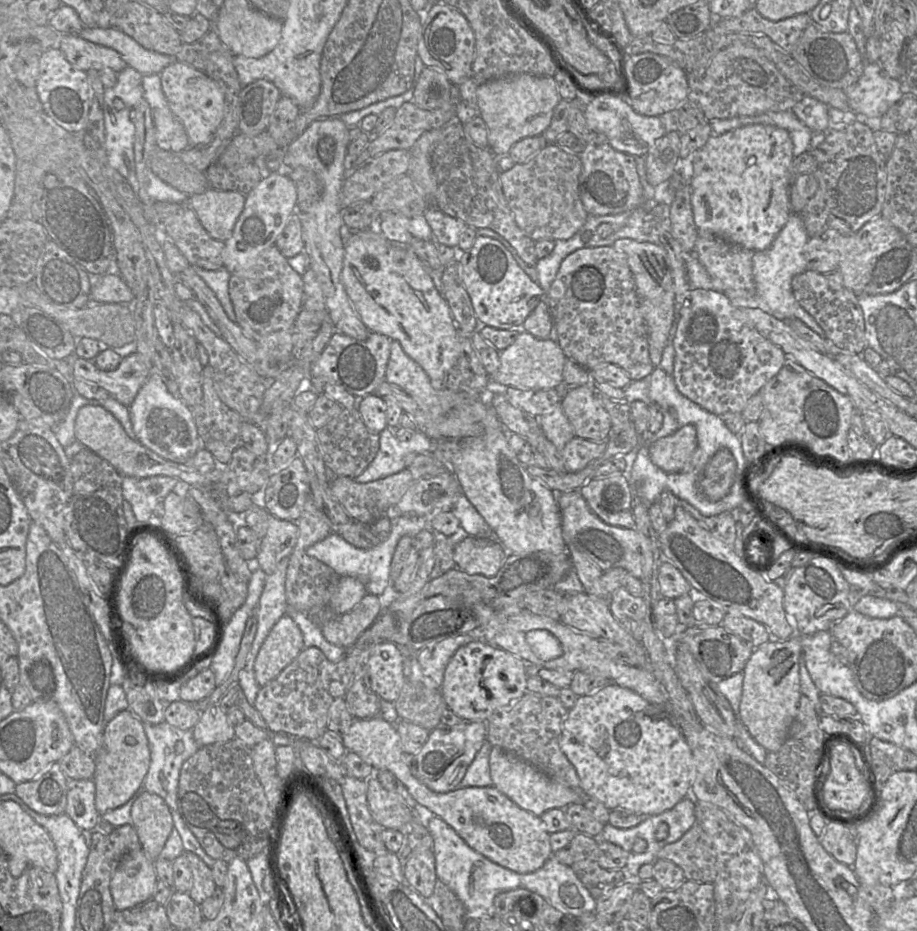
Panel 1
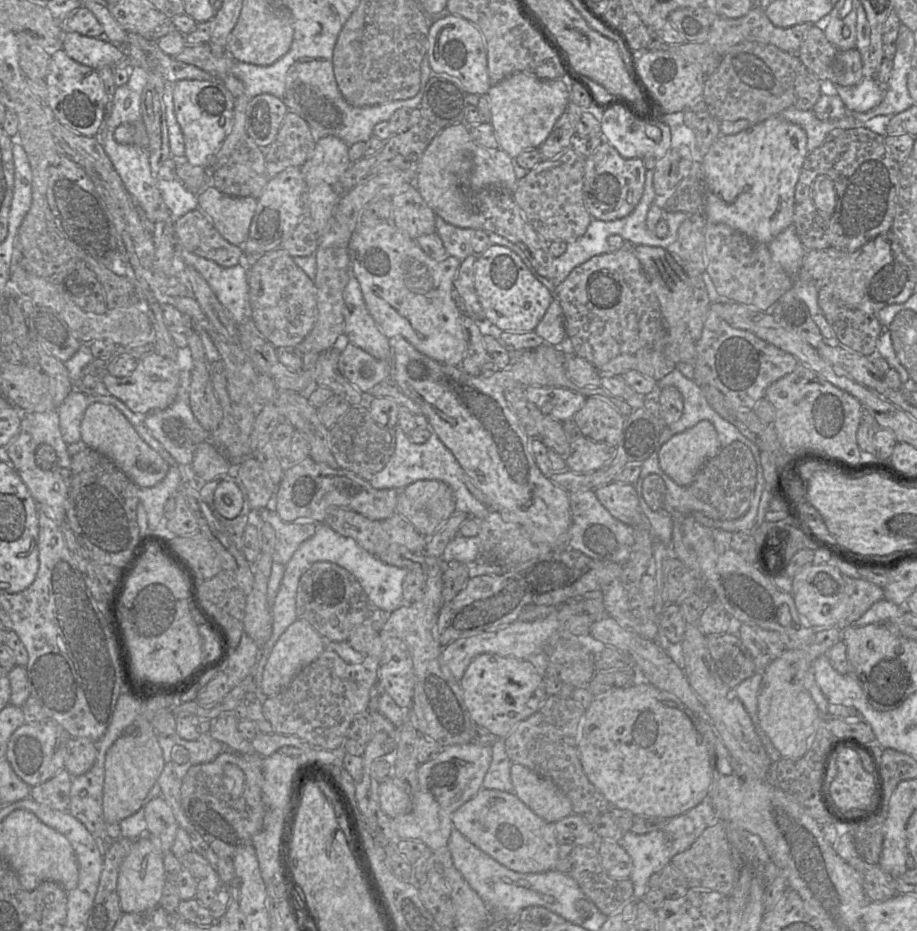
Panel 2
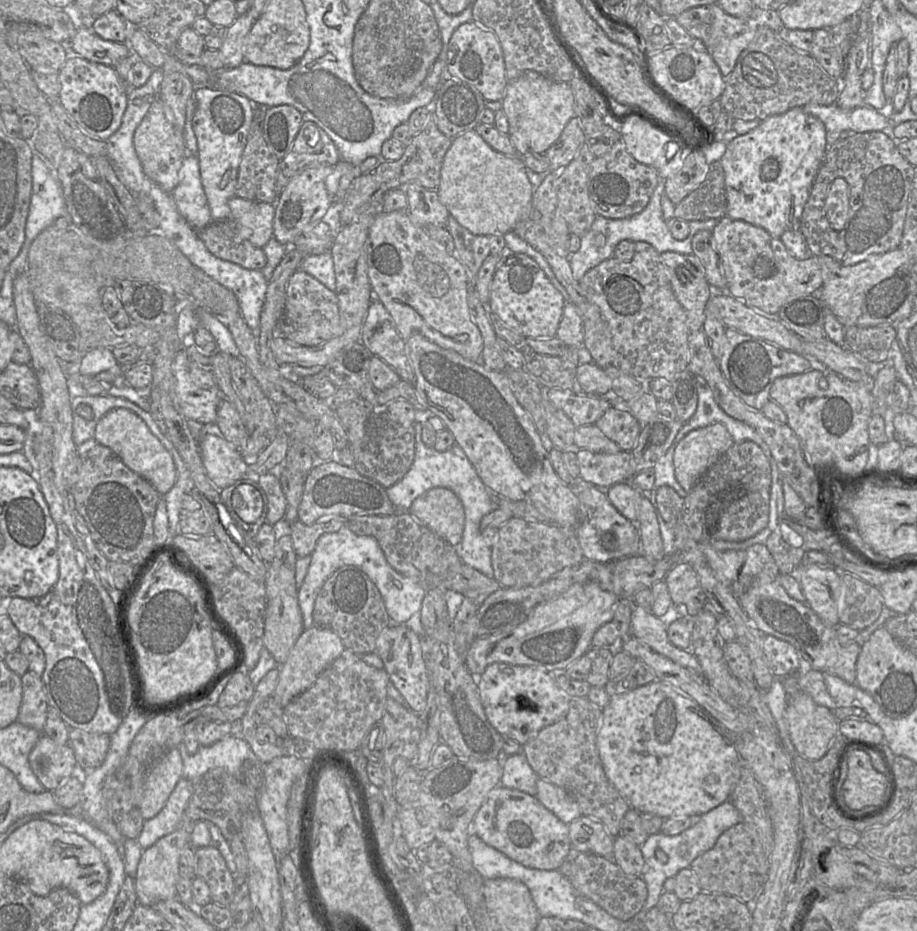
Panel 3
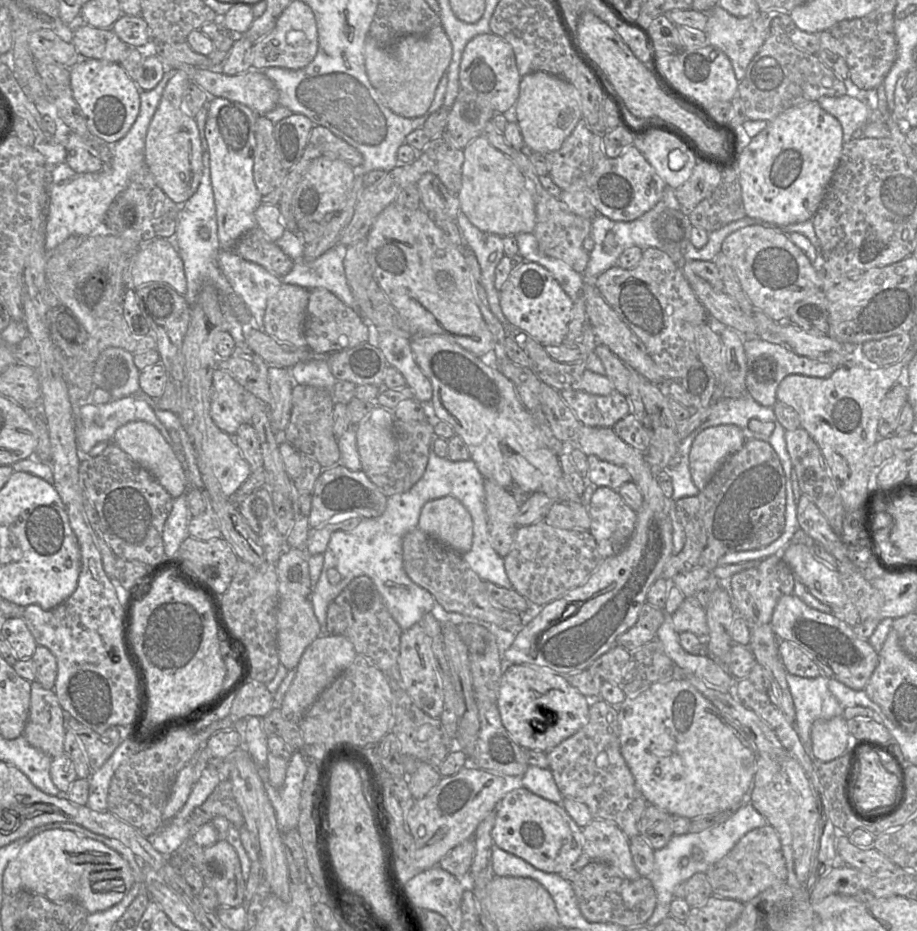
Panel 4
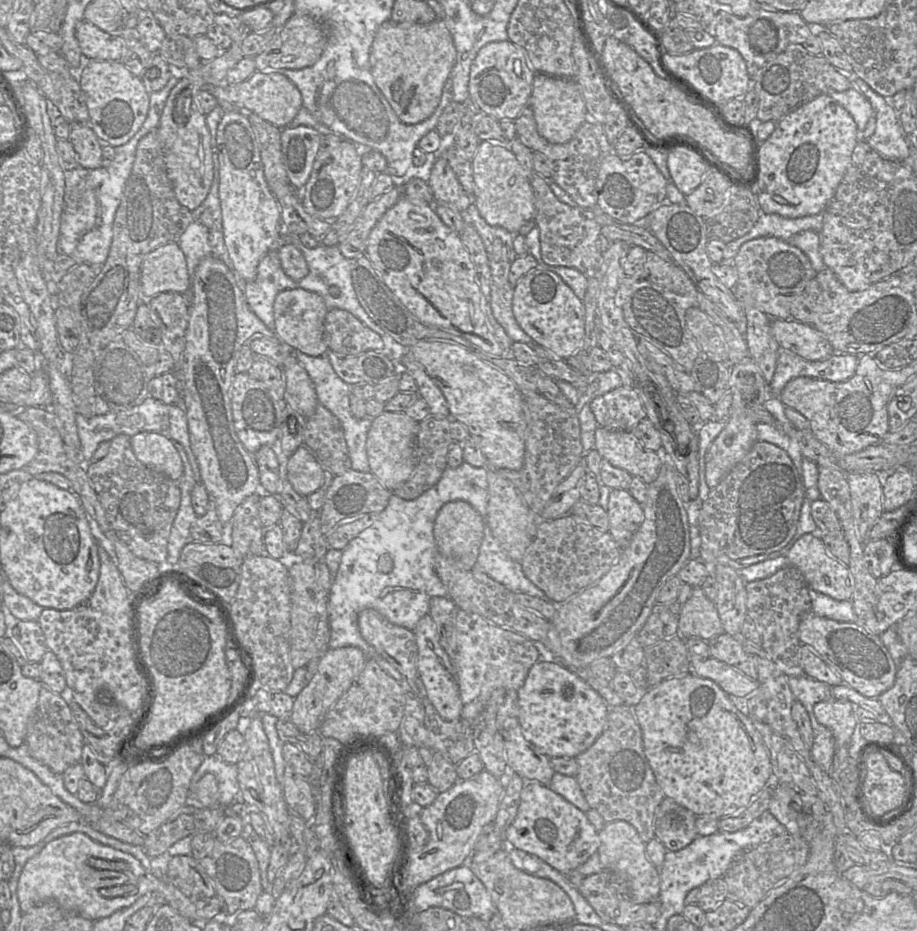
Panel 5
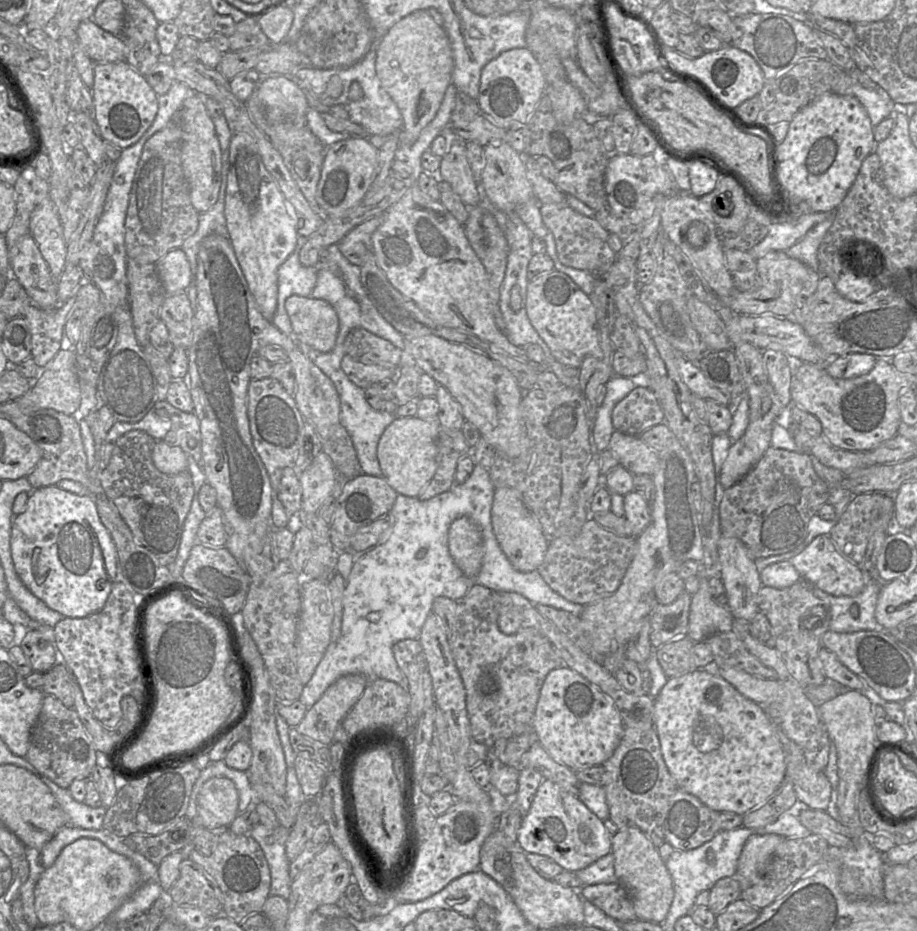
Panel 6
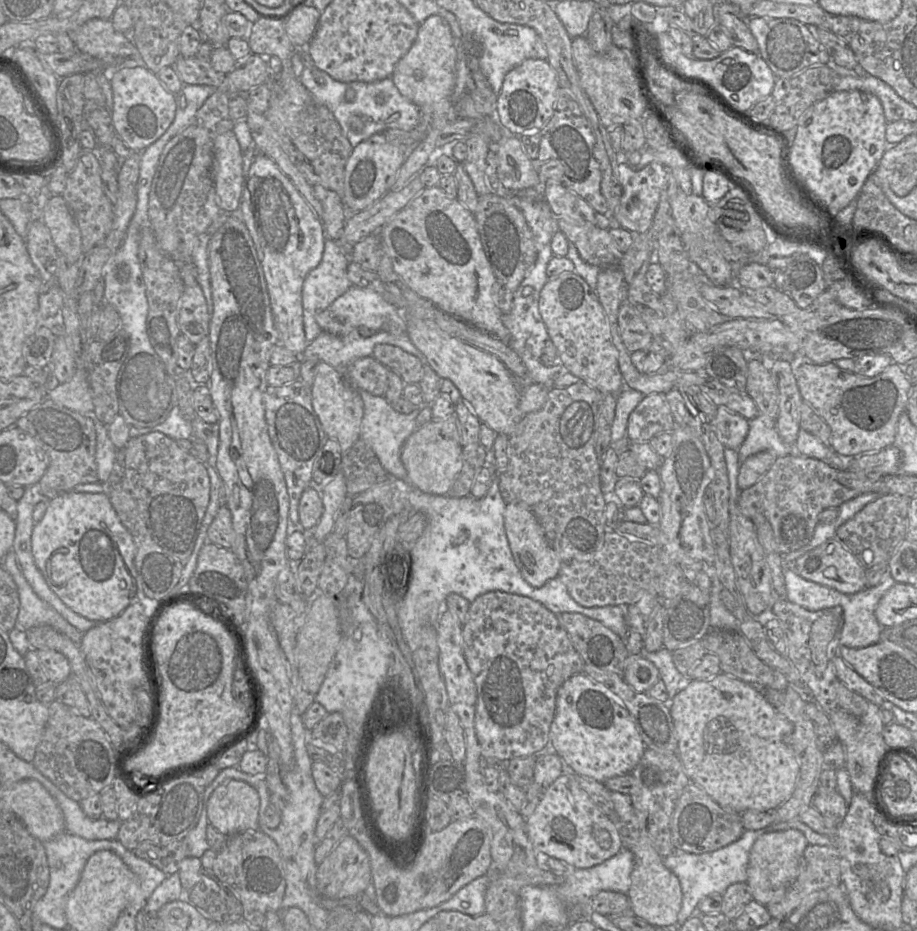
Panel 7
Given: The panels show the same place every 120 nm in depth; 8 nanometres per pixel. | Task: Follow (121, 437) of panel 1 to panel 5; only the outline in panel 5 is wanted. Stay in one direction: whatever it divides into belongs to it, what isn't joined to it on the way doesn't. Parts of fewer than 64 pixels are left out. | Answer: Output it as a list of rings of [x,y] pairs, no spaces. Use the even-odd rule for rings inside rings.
[[[141,432],[131,436],[130,442],[135,456],[146,467],[173,481],[180,480],[183,463],[170,438],[155,432]]]

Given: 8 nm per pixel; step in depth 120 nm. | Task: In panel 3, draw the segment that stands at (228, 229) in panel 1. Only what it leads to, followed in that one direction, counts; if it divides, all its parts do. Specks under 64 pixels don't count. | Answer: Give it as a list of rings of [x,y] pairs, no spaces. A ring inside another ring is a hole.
[[[233,197],[229,200],[230,218],[248,229],[250,242],[262,248],[273,237],[275,209],[272,204]]]

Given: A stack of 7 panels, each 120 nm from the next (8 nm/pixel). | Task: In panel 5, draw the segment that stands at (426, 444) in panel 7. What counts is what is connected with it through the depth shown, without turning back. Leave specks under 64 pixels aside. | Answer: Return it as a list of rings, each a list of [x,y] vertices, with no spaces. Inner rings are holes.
[[[383,411],[375,417],[369,429],[366,451],[371,473],[388,490],[392,491],[405,483],[416,465],[415,439],[419,422],[404,412]]]

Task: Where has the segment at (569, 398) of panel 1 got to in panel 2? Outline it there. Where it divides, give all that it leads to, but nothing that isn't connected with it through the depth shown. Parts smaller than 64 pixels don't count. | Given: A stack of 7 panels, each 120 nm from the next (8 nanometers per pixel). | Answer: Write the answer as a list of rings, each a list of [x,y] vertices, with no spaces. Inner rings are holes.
[[[588,397],[572,421],[585,438],[615,445],[620,440],[626,417],[601,398]]]

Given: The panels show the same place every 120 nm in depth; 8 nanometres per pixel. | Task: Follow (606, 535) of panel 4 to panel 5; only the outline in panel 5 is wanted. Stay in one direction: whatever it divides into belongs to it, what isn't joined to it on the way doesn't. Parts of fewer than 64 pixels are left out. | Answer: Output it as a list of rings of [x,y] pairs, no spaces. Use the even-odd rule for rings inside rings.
[[[612,489],[606,512],[609,518],[608,532],[619,548],[623,549],[644,520],[643,505],[628,490]]]

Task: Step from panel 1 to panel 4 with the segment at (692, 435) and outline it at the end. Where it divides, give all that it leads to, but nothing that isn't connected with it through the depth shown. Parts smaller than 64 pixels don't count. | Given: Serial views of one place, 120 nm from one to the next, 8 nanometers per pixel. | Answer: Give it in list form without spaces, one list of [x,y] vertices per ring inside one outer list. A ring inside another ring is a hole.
[[[736,425],[714,426],[698,434],[688,455],[690,473],[696,487],[703,490],[724,461],[745,442],[742,430]]]

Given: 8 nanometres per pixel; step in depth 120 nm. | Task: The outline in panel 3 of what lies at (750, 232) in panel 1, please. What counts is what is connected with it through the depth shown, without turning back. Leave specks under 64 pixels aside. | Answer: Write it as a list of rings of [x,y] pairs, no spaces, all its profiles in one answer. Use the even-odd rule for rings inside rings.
[[[802,107],[762,120],[750,132],[735,137],[720,159],[725,174],[726,217],[761,227],[774,238],[796,229],[827,147],[825,125]]]

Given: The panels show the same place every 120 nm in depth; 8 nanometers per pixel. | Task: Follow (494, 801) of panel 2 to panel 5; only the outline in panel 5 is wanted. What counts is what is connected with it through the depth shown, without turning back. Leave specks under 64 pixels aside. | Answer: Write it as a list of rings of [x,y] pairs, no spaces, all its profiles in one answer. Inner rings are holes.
[[[526,781],[517,816],[505,832],[514,848],[535,855],[565,874],[585,863],[600,845],[599,834],[586,813],[538,781]]]

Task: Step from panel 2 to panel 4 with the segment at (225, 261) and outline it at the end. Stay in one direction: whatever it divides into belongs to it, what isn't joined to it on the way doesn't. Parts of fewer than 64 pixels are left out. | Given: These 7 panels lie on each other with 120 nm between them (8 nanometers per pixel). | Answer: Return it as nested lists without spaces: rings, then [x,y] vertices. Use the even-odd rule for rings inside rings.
[[[258,228],[244,234],[235,243],[232,251],[242,259],[262,266],[279,278],[288,274],[295,264],[275,242],[268,240]]]

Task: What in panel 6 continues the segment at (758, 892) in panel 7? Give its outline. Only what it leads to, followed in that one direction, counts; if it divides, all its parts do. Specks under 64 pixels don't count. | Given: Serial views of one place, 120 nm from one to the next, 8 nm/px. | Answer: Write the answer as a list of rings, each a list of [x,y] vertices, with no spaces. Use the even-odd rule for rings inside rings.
[[[775,834],[753,835],[745,843],[734,878],[745,890],[764,873],[777,847],[786,839]]]

